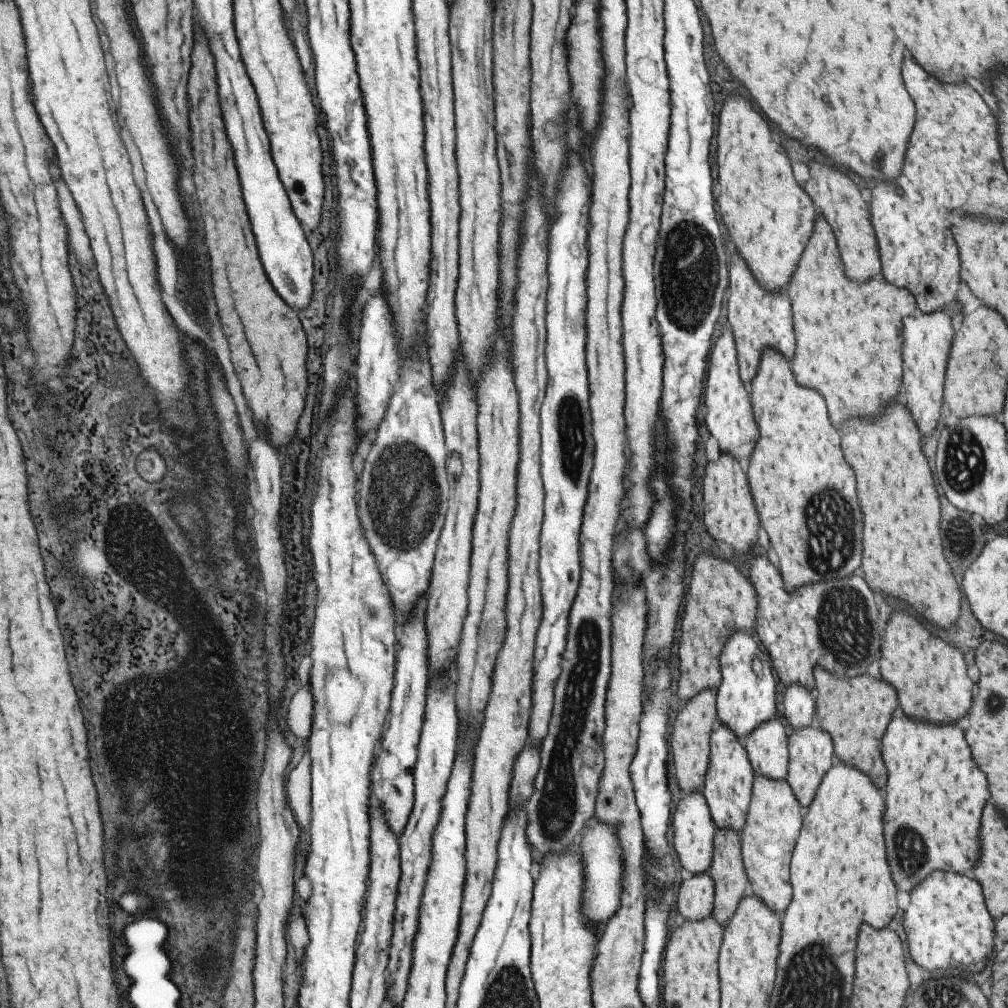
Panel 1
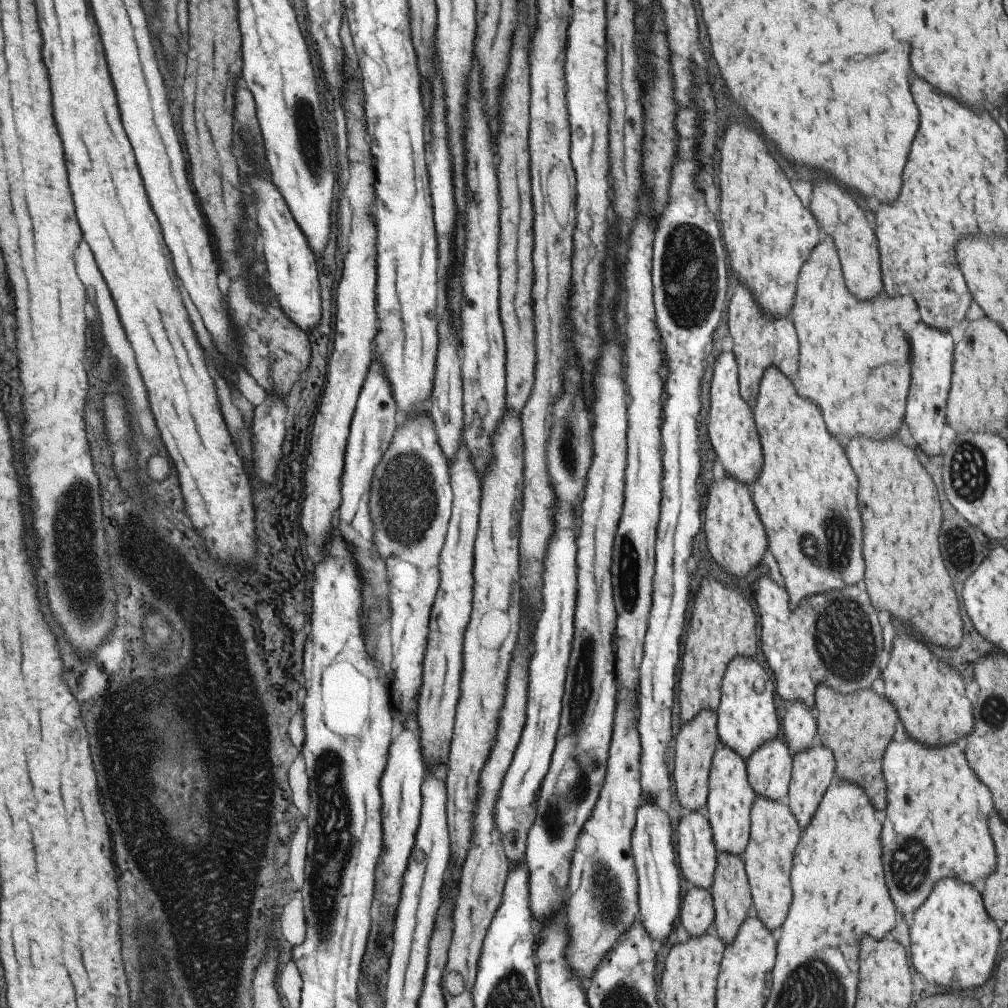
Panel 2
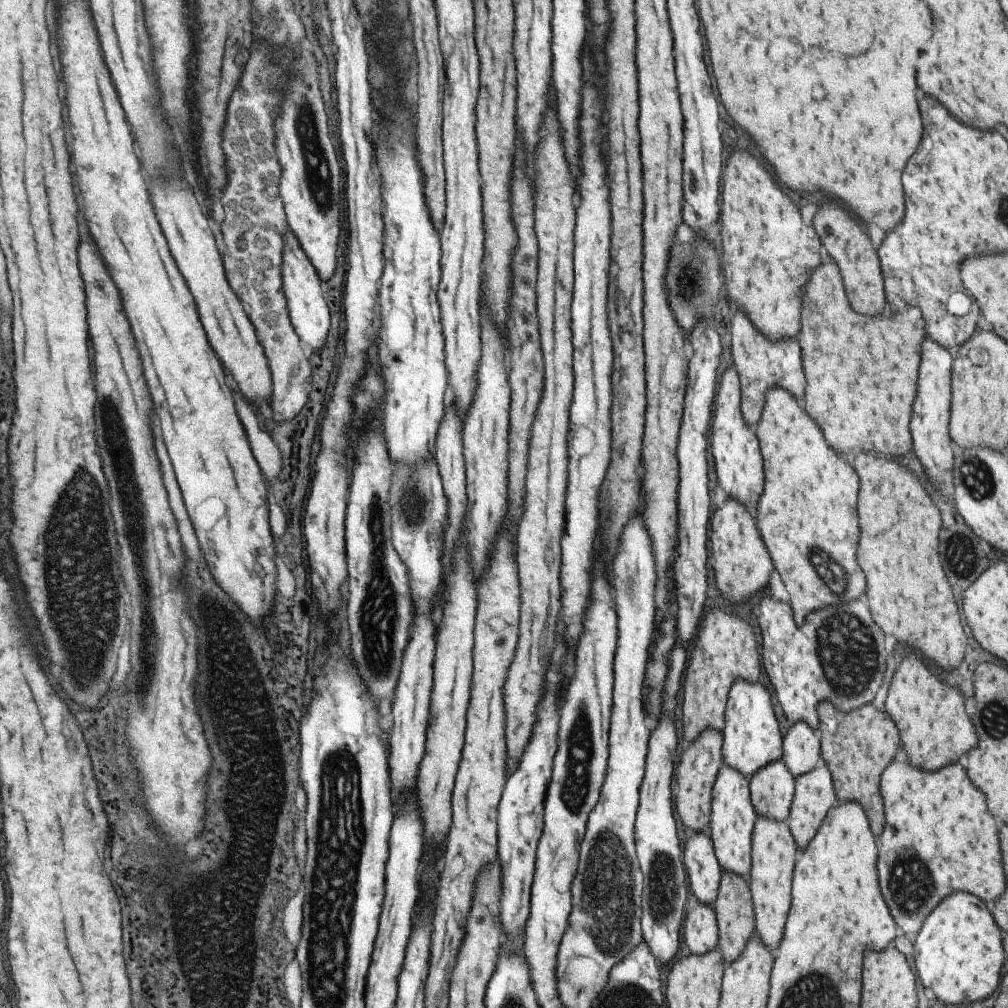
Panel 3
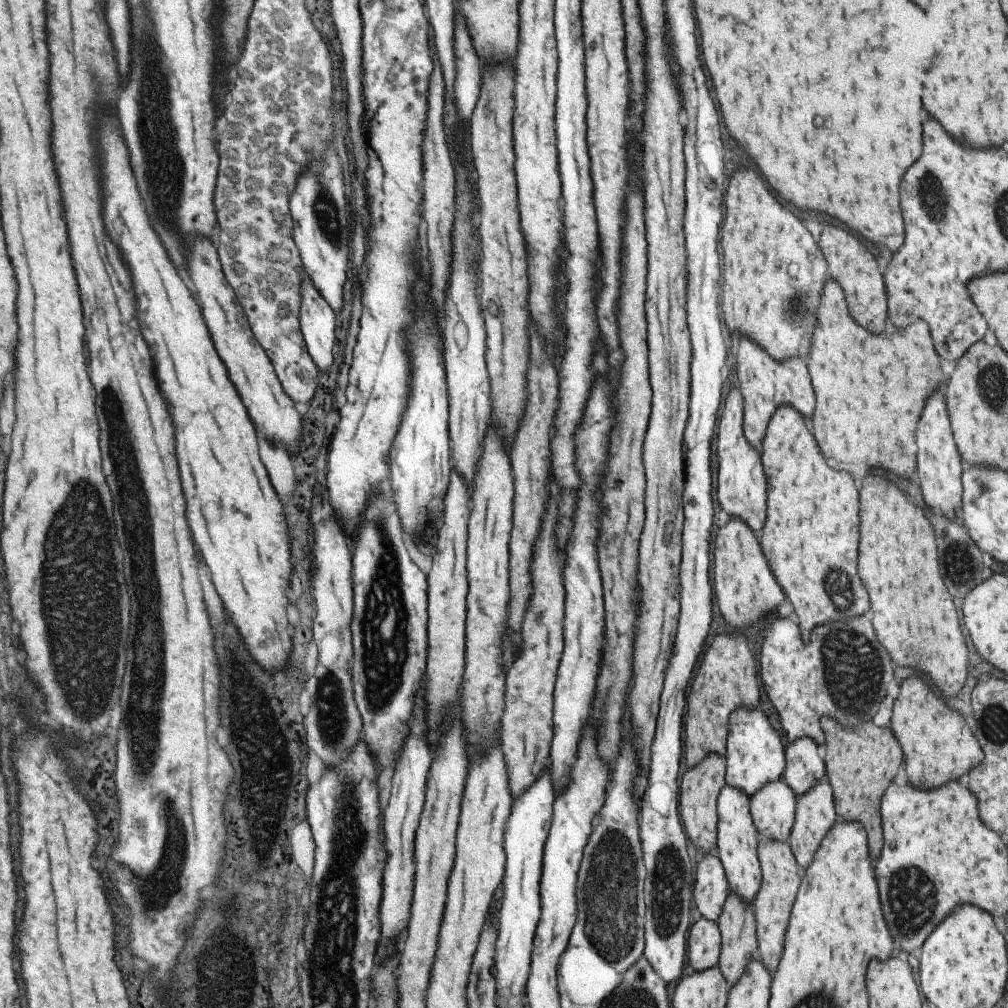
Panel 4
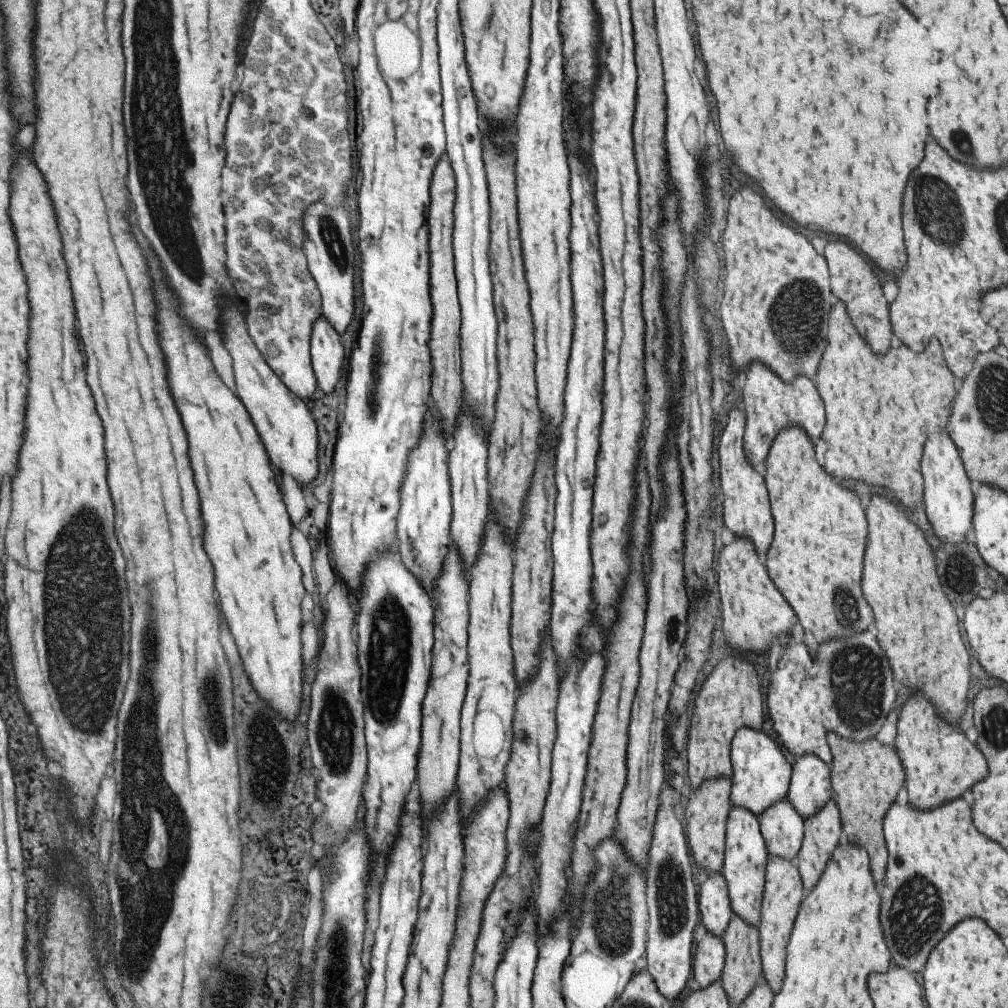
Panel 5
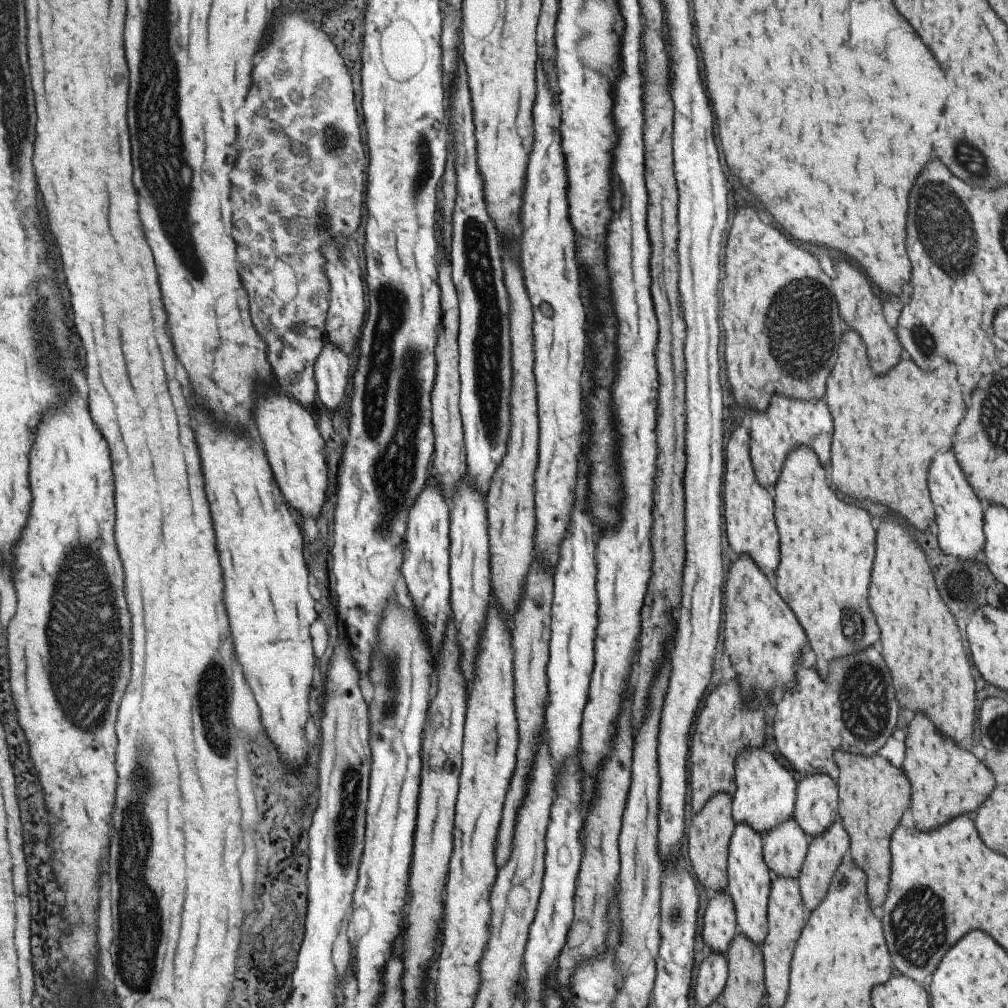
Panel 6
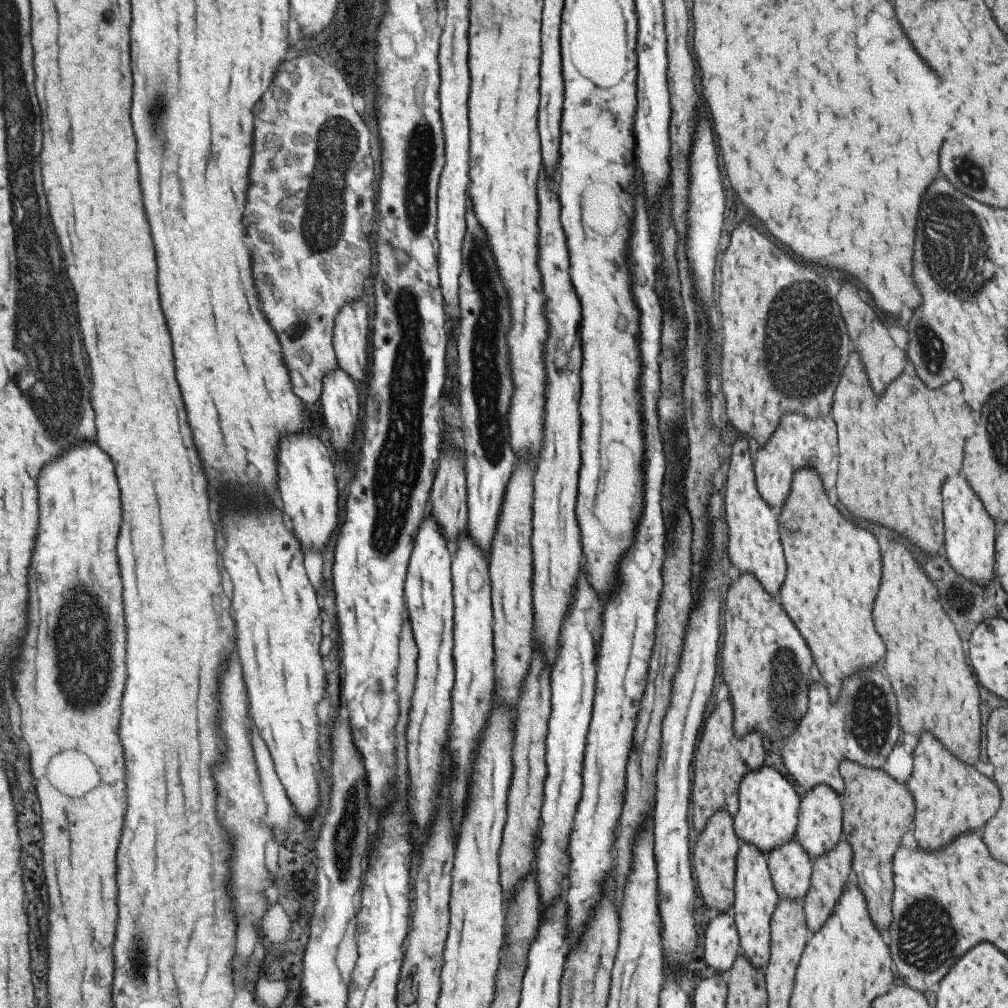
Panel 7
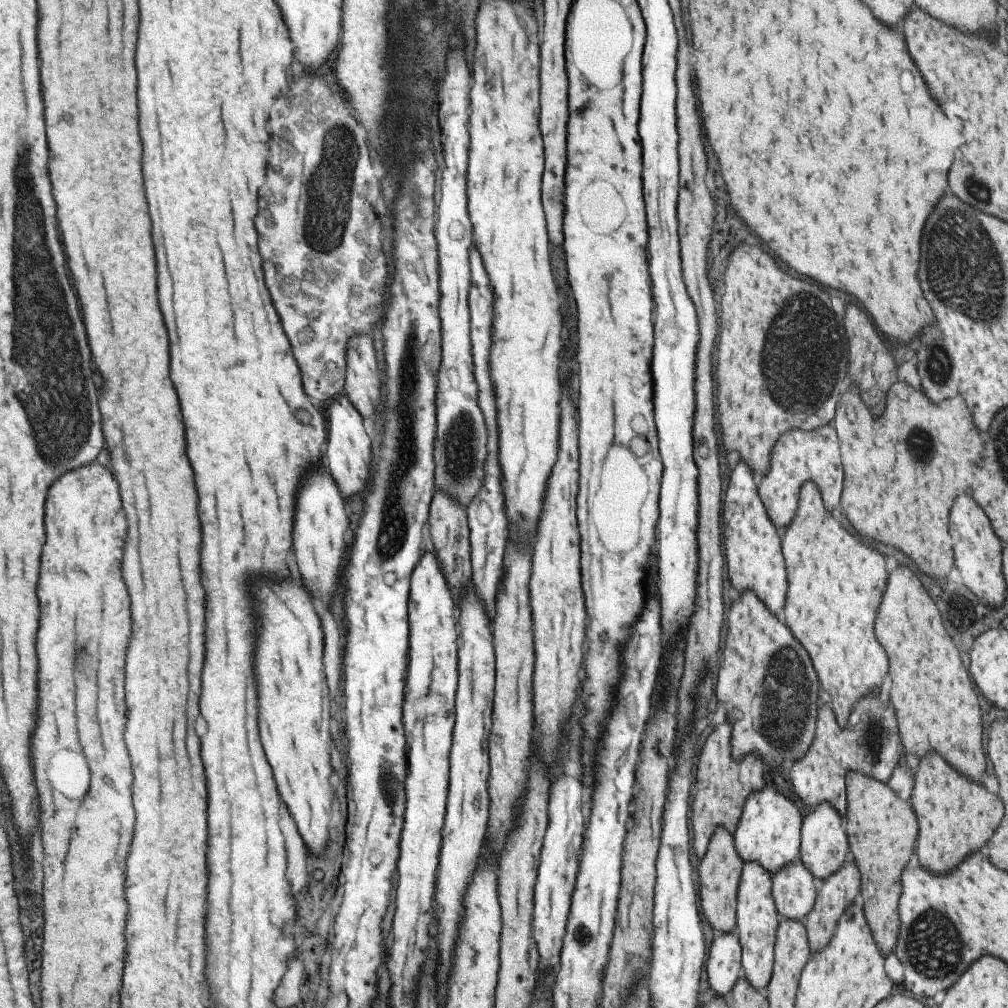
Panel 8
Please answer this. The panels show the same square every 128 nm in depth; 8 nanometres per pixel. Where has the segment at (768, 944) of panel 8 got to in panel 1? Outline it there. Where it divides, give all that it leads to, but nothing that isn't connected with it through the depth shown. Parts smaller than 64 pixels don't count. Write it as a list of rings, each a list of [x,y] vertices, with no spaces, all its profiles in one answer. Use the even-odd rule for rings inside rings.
[[[716,724],[709,736],[709,760],[701,793],[705,799],[711,820],[717,830],[733,830],[740,833],[745,824],[745,814],[749,808],[754,772],[742,740],[735,738],[725,726]]]

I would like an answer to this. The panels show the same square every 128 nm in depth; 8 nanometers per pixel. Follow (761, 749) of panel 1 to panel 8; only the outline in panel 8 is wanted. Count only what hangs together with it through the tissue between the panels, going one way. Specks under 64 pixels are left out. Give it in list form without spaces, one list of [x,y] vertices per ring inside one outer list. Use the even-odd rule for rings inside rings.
[[[799,860],[770,876],[773,902],[779,918],[802,920],[813,908],[818,882]]]

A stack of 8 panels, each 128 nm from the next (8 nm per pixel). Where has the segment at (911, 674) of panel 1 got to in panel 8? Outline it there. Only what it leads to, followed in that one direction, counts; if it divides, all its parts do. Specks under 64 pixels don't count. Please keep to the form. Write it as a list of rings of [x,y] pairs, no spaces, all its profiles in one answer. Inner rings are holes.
[[[933,750],[919,759],[910,805],[918,828],[914,852],[920,867],[929,868],[929,872],[945,872],[953,868],[963,856],[977,850],[989,840],[1003,814],[1003,804],[995,794],[987,792],[981,784],[957,774]]]

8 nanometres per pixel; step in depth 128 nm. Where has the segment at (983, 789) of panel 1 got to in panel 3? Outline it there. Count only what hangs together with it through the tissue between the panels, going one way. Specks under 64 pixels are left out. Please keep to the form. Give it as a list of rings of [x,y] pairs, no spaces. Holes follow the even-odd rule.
[[[893,759],[881,772],[879,784],[885,824],[877,840],[877,874],[883,900],[895,924],[901,928],[899,932],[917,934],[929,912],[937,908],[937,902],[941,902],[941,898],[945,894],[949,896],[953,890],[965,890],[983,902],[1001,898],[999,894],[1003,894],[1005,880],[1001,870],[997,826],[987,810],[983,792],[969,782],[959,764],[951,762],[945,768],[930,773],[911,766],[907,760]]]

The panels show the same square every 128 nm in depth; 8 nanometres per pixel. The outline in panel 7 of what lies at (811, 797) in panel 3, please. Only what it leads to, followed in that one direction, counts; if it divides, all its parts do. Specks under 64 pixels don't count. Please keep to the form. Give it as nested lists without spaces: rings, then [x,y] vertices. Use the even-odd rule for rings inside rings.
[[[841,839],[834,846],[821,854],[821,858],[811,860],[811,878],[809,878],[809,890],[805,894],[805,898],[801,901],[804,912],[804,919],[809,935],[815,934],[829,918],[833,906],[837,904],[841,893],[845,889],[845,884],[852,879],[851,871],[852,850],[848,842]]]

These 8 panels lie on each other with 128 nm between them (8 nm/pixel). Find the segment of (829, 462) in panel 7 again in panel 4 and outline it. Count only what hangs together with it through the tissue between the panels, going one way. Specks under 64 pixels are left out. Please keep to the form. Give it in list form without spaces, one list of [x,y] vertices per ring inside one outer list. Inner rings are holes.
[[[748,338],[738,339],[739,344],[734,348],[734,355],[735,372],[743,402],[742,431],[749,446],[758,450],[761,446],[761,438],[765,434],[765,428],[769,424],[769,418],[777,410],[777,406],[789,404],[803,418],[809,418],[813,410],[813,392],[811,392],[809,376],[805,370],[805,360],[787,358],[785,362],[775,362],[755,342],[751,342]]]

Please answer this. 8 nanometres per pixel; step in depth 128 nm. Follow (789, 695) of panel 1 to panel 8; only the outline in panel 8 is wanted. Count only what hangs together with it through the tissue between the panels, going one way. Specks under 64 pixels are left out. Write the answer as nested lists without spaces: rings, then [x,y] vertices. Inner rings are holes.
[[[827,802],[811,808],[807,816],[800,822],[800,847],[797,858],[809,870],[809,874],[817,882],[823,882],[833,872],[837,872],[843,862],[848,860],[849,852],[849,844],[844,831],[844,818],[841,818],[835,808]]]

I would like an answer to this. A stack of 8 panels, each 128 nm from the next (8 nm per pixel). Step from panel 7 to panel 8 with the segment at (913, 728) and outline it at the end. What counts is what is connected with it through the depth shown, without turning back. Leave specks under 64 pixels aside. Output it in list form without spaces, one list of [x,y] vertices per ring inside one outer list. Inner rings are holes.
[[[900,564],[889,572],[873,628],[889,658],[889,702],[895,708],[904,754],[923,758],[933,750],[957,774],[979,782],[985,768],[979,700],[967,670],[961,666],[955,644],[947,636],[939,612],[915,572],[911,574],[909,568]]]

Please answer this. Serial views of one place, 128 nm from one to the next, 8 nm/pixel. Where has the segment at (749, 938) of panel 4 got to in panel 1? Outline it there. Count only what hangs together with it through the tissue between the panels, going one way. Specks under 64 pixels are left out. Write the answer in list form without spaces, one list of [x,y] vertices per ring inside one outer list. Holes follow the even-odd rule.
[[[715,828],[712,859],[707,873],[711,877],[714,888],[711,916],[721,928],[725,928],[729,918],[735,914],[739,900],[748,892],[747,877],[742,864],[742,856],[740,855],[740,837],[738,833],[733,832],[733,830],[717,830]]]

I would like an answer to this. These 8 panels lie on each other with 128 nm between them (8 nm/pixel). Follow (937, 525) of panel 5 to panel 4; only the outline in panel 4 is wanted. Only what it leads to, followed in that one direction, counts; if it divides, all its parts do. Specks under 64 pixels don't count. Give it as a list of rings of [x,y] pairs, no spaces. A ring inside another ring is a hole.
[[[941,384],[935,392],[925,400],[921,418],[917,422],[917,434],[915,434],[915,444],[917,444],[917,464],[915,464],[915,474],[919,480],[919,488],[923,494],[923,500],[929,508],[937,508],[943,512],[945,518],[957,518],[955,508],[961,509],[961,457],[957,452],[952,439],[950,422],[944,399],[945,385]]]

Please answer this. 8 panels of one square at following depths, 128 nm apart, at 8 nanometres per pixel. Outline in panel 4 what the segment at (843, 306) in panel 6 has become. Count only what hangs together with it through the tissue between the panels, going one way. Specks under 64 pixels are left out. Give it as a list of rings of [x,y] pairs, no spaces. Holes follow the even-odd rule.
[[[825,224],[821,234],[819,234],[819,242],[817,246],[823,252],[825,259],[828,278],[835,280],[844,292],[844,299],[847,310],[851,314],[851,318],[867,328],[869,332],[881,332],[883,328],[869,328],[869,322],[875,318],[881,318],[881,322],[885,320],[886,314],[886,290],[884,289],[884,280],[881,278],[881,272],[877,270],[877,262],[873,258],[873,254],[863,246],[863,242],[859,242],[857,236],[853,236],[851,232],[839,228],[839,226],[831,226]]]

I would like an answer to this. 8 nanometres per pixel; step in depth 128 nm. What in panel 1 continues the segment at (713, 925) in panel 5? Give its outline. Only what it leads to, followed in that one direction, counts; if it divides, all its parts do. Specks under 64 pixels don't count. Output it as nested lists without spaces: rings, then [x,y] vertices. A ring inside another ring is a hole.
[[[700,791],[681,796],[679,802],[677,802],[676,810],[673,812],[671,826],[673,826],[673,841],[671,844],[673,844],[673,850],[677,854],[677,860],[679,860],[681,868],[692,875],[707,873],[712,859],[715,827]]]

